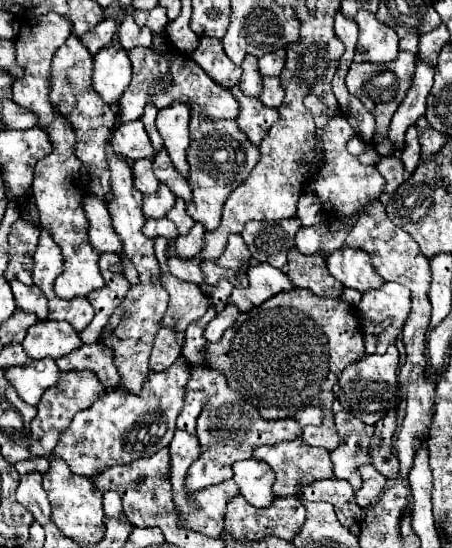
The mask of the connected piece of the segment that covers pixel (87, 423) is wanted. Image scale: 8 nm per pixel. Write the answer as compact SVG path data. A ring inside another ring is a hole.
M181 356L169 370L163 372L147 372L147 380L139 394L113 388L107 390L91 408L79 412L69 430L61 434L61 444L55 446L55 454L63 458L73 474L81 476L97 476L103 470L119 464L131 464L139 458L151 458L157 450L173 440L175 420L183 408L185 384L189 380L191 364L185 356Z

